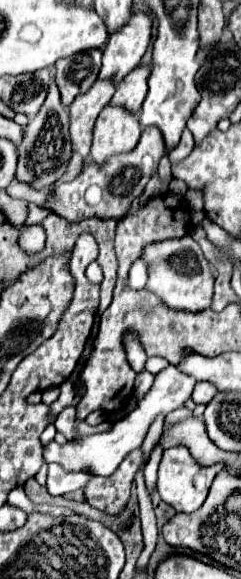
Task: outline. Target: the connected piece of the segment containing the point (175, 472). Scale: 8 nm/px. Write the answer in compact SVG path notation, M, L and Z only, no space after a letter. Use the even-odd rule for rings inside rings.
M179 445L179 447L171 447L167 451L163 451L163 457L161 457L161 463L159 463L159 479L157 479L157 493L161 497L163 503L167 503L169 507L173 507L177 513L191 513L191 511L197 511L207 493L209 493L209 487L215 479L215 475L225 469L225 463L215 463L215 465L209 465L209 467L203 467L199 465L199 461L189 453L187 447Z

